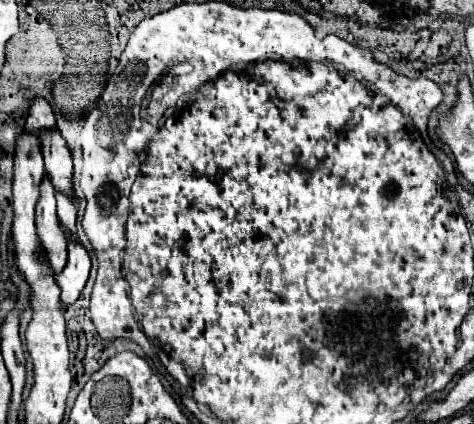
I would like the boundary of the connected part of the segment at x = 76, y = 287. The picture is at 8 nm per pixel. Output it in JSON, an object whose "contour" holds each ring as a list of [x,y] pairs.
{"contour":[[[70,240],[68,242],[68,262],[66,268],[56,274],[56,282],[62,288],[62,302],[64,304],[74,304],[88,280],[90,272],[90,254],[88,250],[78,242]]]}

